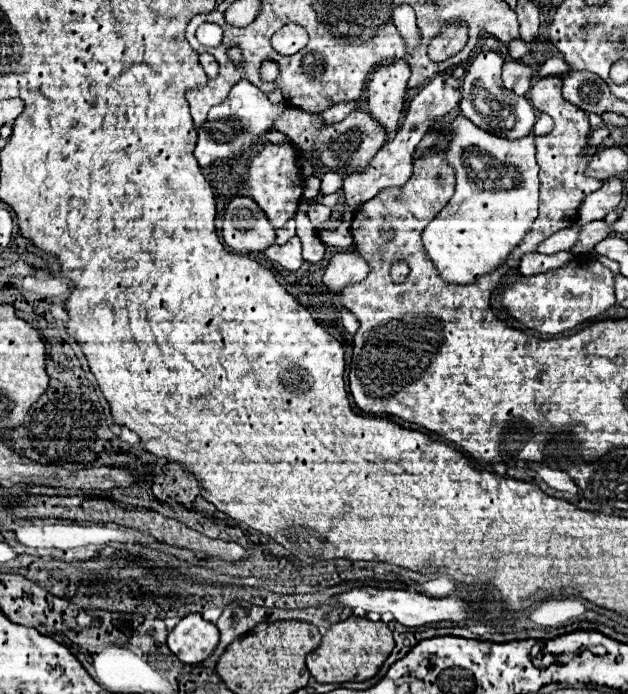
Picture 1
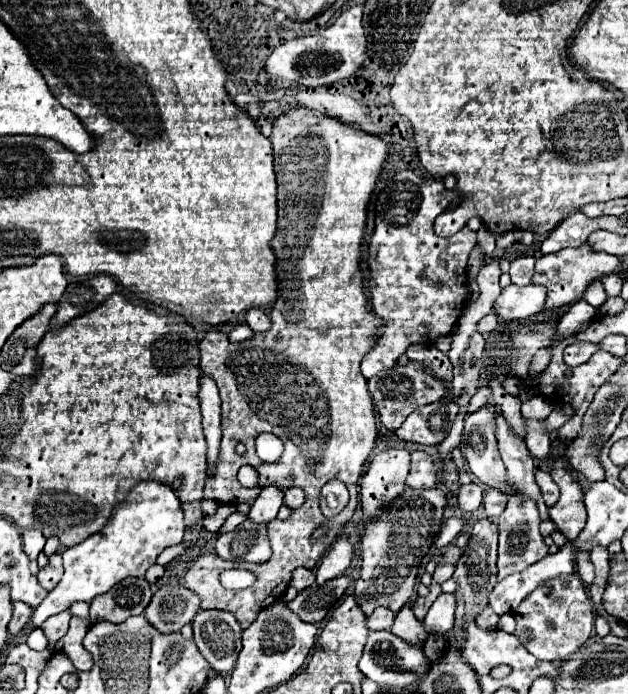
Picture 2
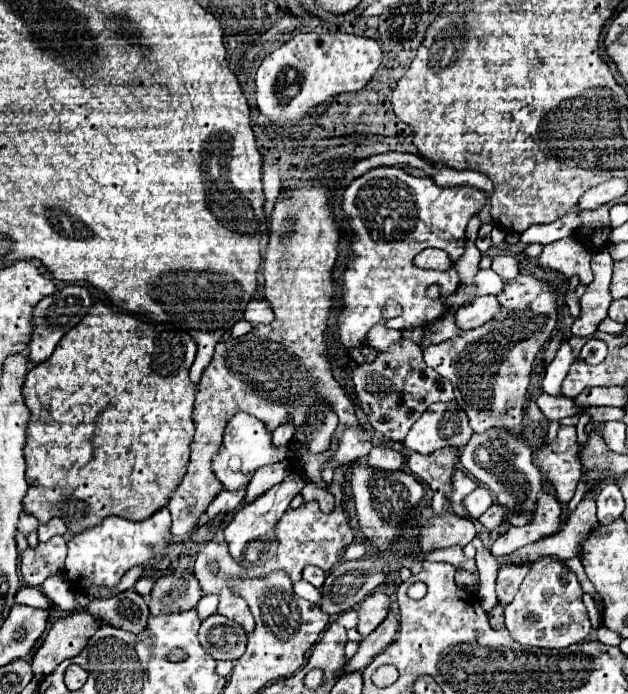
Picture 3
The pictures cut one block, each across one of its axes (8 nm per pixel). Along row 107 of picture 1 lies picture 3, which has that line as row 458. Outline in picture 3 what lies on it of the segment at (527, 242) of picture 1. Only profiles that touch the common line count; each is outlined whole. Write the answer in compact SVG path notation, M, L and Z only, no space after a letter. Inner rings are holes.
M560 426L558 440L552 444L542 444L536 452L536 466L544 478L556 490L562 504L568 504L576 492L582 476L582 464L578 460L578 442L574 426Z

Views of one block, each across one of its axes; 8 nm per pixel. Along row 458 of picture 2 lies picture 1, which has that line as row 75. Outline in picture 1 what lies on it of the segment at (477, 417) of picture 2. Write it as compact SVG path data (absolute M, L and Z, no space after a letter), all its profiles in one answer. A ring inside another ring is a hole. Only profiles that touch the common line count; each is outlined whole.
M480 52L472 64L468 66L468 74L462 84L462 102L460 102L460 114L472 120L478 128L500 136L500 138L522 138L532 132L532 126L536 122L536 110L532 102L524 96L516 96L514 92L506 90L502 84L502 66L504 58L496 52Z

